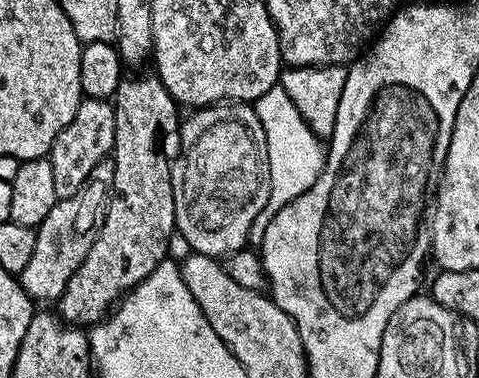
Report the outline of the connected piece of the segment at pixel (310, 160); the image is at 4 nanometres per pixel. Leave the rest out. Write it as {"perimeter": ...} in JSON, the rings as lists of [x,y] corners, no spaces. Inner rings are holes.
{"perimeter":[[[280,86],[268,90],[256,101],[258,117],[264,126],[266,135],[266,149],[268,150],[268,170],[270,171],[270,186],[268,202],[264,209],[256,216],[256,221],[252,224],[249,232],[249,243],[254,246],[261,245],[264,232],[268,228],[268,223],[288,202],[300,198],[304,190],[308,190],[320,178],[322,166],[326,163],[326,152],[320,137],[307,126],[300,110],[288,98],[288,94]]]}

